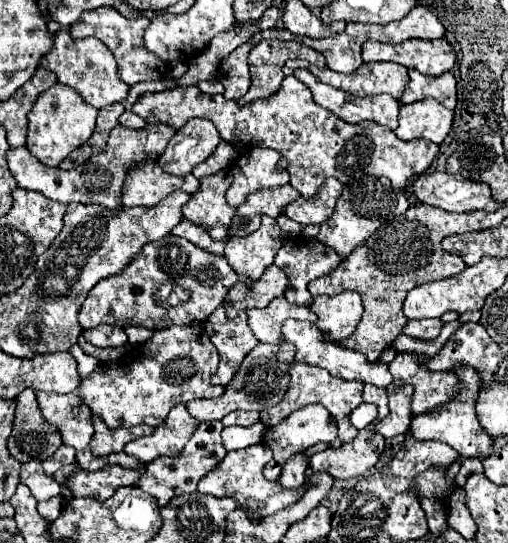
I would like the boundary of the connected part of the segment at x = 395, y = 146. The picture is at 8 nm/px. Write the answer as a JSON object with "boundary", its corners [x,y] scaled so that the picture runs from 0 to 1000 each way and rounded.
{"boundary":[[[567,140],[555,162],[531,180],[500,184],[472,195],[465,184],[445,184],[437,173],[402,173],[390,158],[339,162],[307,173],[283,173],[260,195],[260,206],[280,214],[291,228],[335,228],[358,236],[378,217],[409,217],[433,243],[433,254],[480,269],[539,273],[567,295],[571,339],[598,361],[614,365],[634,343],[638,328],[657,324],[673,339],[689,339],[720,320],[756,324],[780,346],[799,346],[815,324],[839,317],[862,284],[862,269],[846,258],[783,258],[780,247],[740,225],[689,228],[626,195],[614,169],[587,144]]]}

